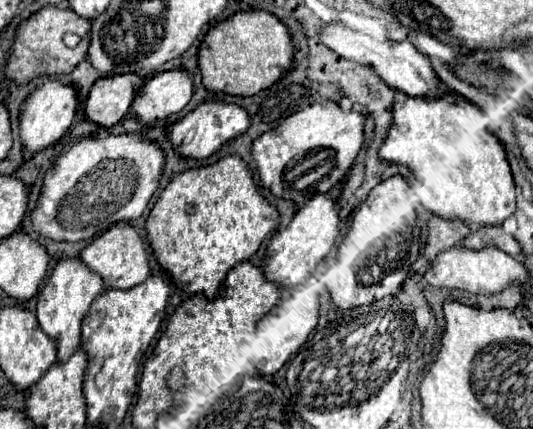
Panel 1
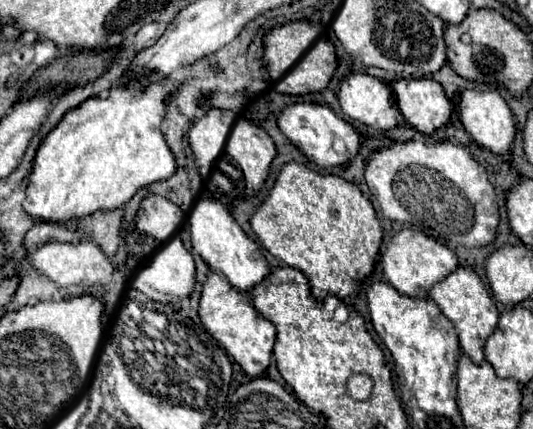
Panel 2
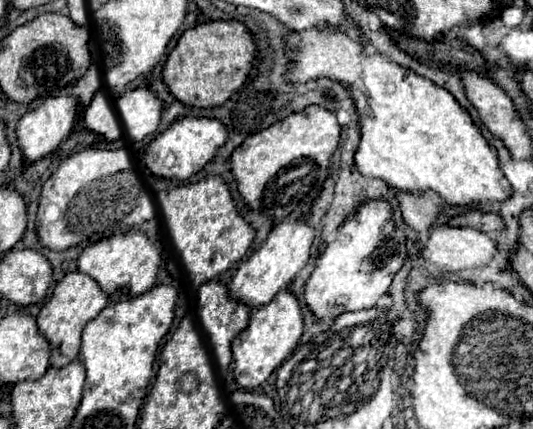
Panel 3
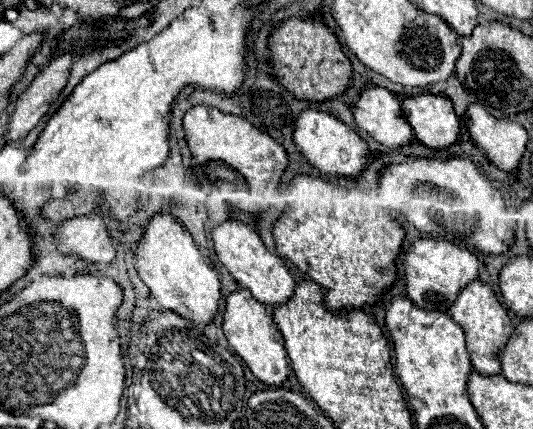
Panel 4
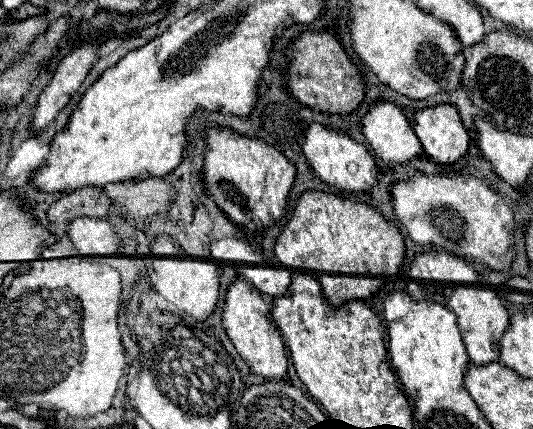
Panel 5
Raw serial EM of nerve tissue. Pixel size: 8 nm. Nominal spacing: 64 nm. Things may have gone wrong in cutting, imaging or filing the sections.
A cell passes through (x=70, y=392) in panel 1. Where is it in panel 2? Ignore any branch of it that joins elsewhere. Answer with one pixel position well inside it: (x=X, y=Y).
(x=491, y=406)

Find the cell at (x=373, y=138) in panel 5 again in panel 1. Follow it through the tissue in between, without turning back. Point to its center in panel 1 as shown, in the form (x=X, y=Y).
(x=166, y=93)

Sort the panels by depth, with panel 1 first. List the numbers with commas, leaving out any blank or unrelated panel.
1, 2, 3, 4, 5

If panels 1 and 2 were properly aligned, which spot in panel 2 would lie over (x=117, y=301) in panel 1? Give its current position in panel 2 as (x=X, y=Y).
(x=414, y=302)

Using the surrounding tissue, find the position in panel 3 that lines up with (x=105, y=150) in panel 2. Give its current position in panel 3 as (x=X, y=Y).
(x=428, y=146)

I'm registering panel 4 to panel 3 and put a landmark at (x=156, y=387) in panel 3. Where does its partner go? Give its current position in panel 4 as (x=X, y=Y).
(x=398, y=392)

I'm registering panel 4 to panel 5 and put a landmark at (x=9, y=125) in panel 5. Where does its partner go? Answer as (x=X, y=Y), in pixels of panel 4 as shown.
(x=4, y=116)

